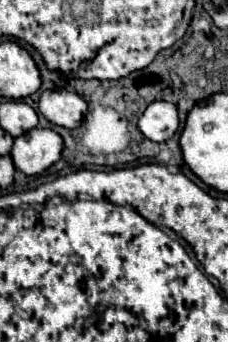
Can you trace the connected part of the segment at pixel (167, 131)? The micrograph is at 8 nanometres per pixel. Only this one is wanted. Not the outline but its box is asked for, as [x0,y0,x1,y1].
[139,100,179,142]

